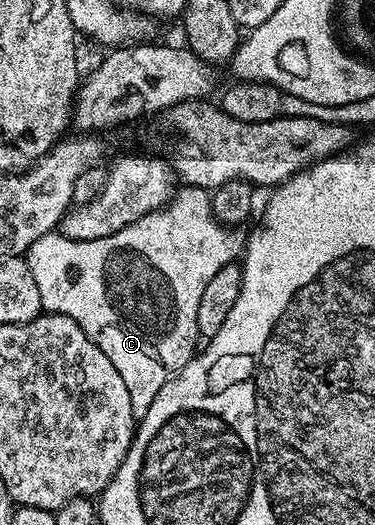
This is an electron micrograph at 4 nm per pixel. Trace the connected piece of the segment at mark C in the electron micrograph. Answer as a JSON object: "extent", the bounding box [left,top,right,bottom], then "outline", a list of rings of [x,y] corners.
{"extent":[25,187,245,419],"outline":[[[183,187],[162,209],[137,219],[137,223],[129,223],[129,227],[125,227],[113,235],[105,235],[105,239],[74,241],[58,231],[47,233],[41,239],[37,239],[37,243],[33,243],[33,247],[27,249],[25,260],[29,271],[33,271],[37,291],[41,291],[43,309],[47,313],[60,313],[73,319],[73,323],[77,323],[81,327],[81,331],[85,331],[85,335],[89,335],[89,339],[93,339],[93,343],[97,343],[97,347],[101,347],[101,351],[105,351],[109,363],[113,363],[113,367],[117,367],[117,375],[121,375],[125,387],[129,387],[129,403],[133,403],[133,415],[138,419],[145,415],[145,411],[149,411],[149,403],[153,403],[153,399],[157,399],[157,391],[161,391],[161,387],[165,387],[167,380],[174,377],[179,370],[185,367],[185,363],[189,363],[195,356],[197,346],[201,341],[197,331],[197,303],[201,303],[201,294],[205,292],[205,286],[208,285],[209,279],[213,279],[213,275],[217,275],[217,271],[221,271],[221,267],[232,264],[242,254],[245,248],[245,237],[242,232],[240,234],[238,232],[240,232],[238,228],[224,227],[219,224],[213,215],[211,193],[208,190]]]}

